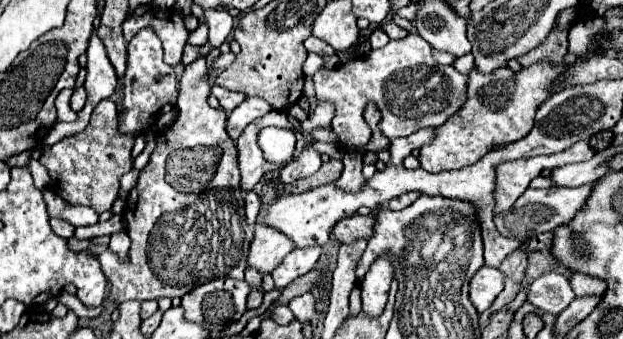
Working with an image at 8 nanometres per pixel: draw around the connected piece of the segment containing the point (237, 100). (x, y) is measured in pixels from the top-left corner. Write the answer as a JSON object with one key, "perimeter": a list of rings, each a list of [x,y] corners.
{"perimeter":[[[218,85],[212,87],[212,93],[216,95],[216,99],[220,101],[220,105],[222,105],[228,113],[234,111],[234,109],[246,99],[246,95],[242,95],[242,93],[234,93],[234,91],[228,91],[228,89],[218,87]]]}

